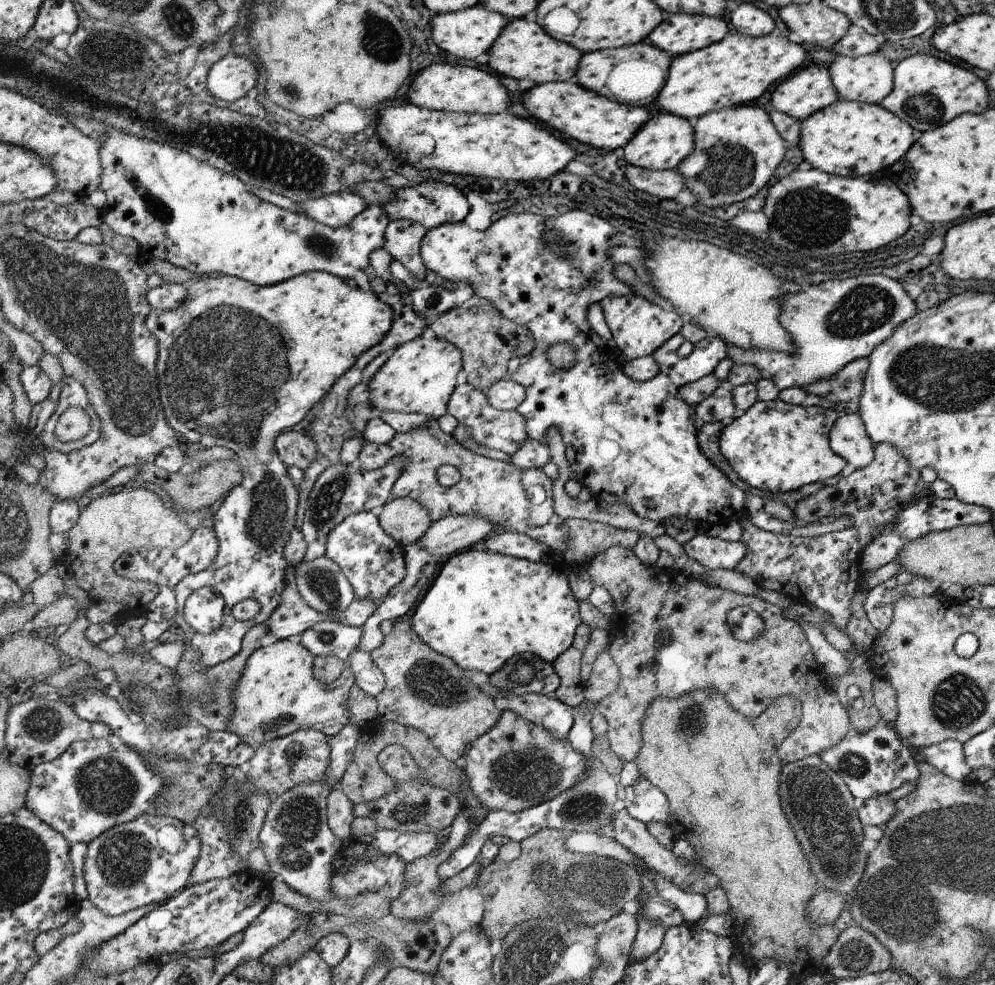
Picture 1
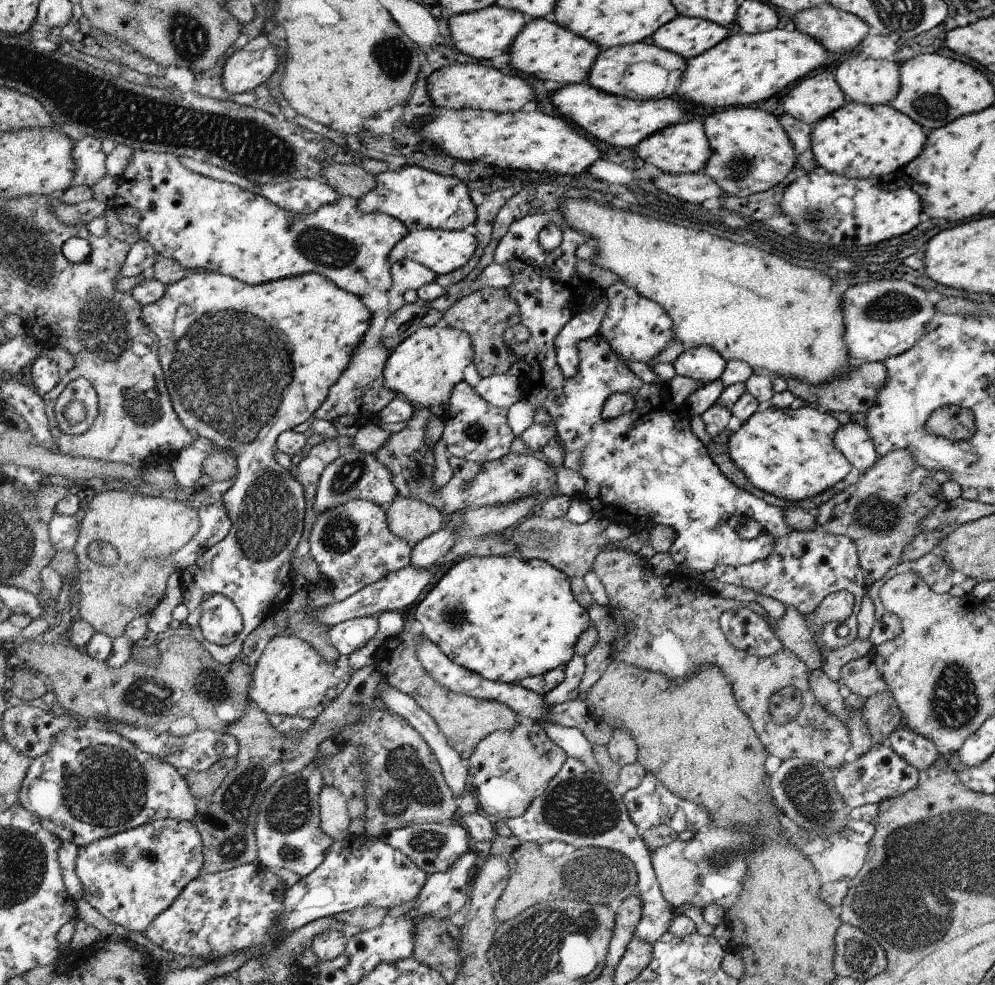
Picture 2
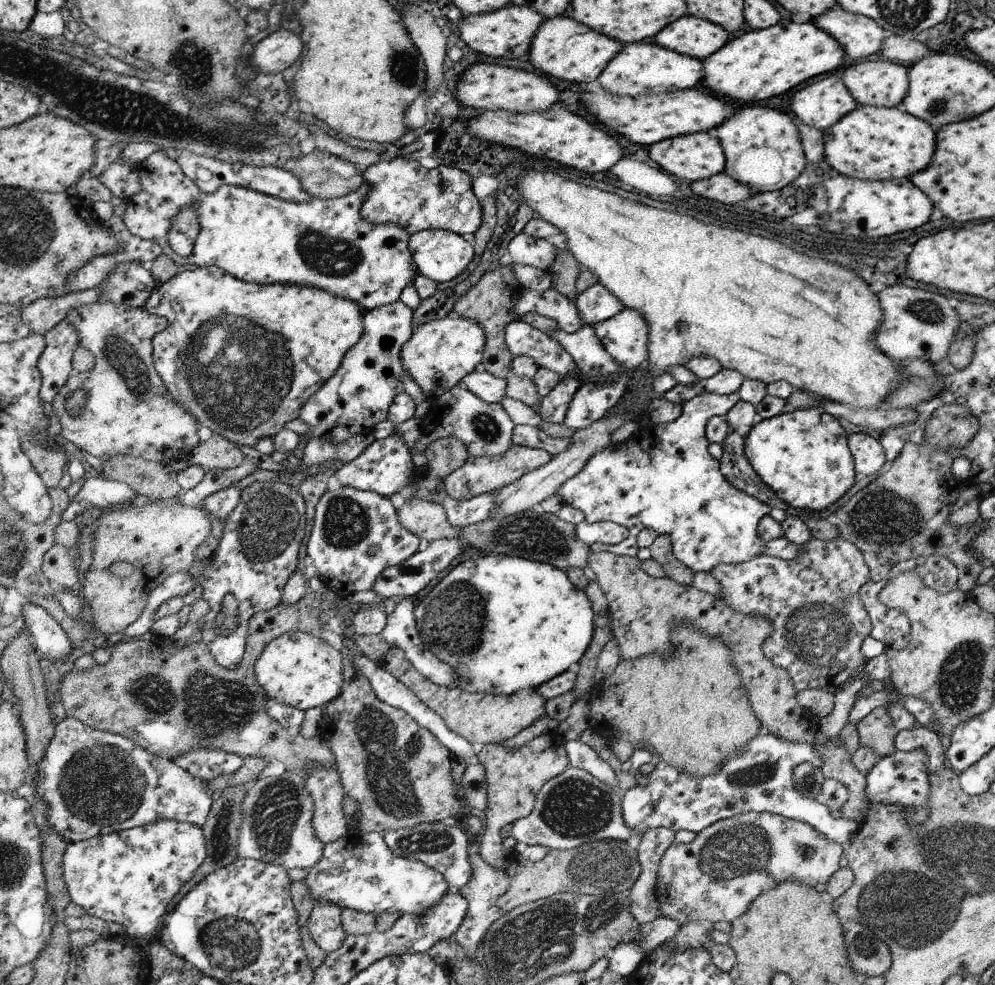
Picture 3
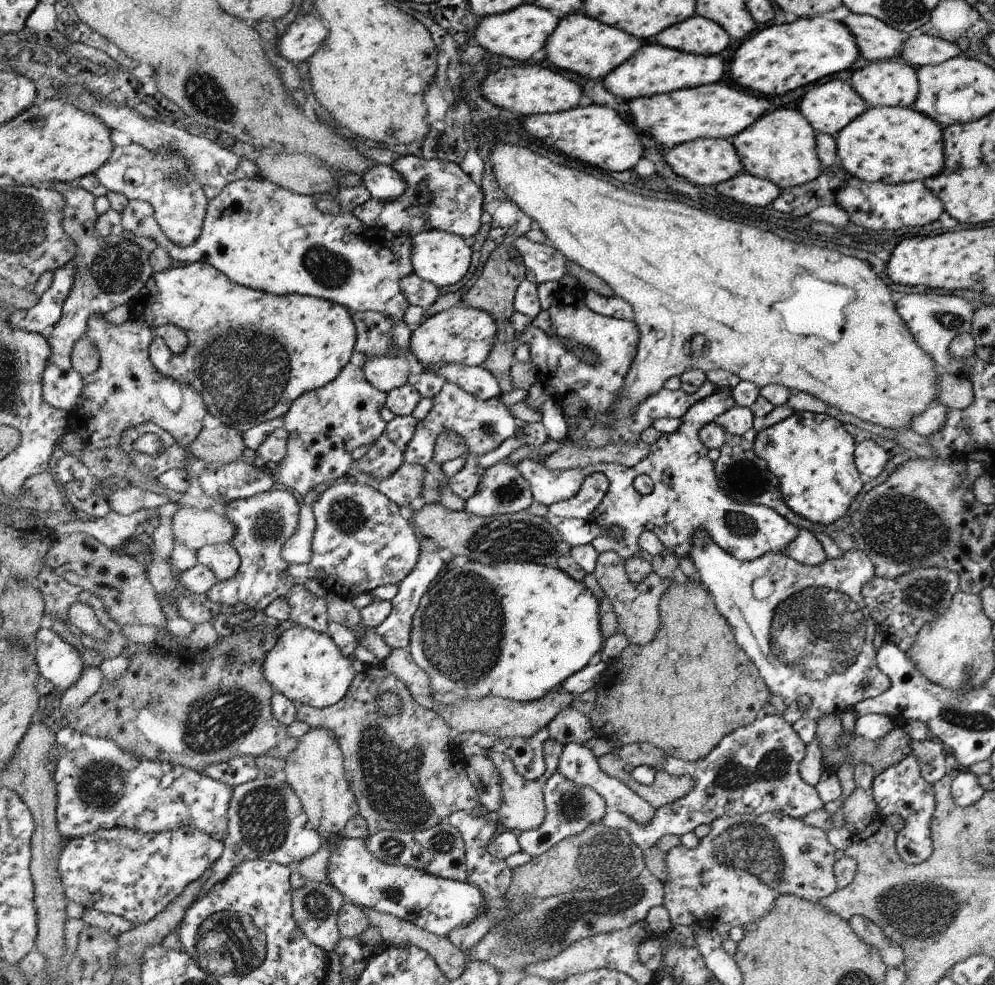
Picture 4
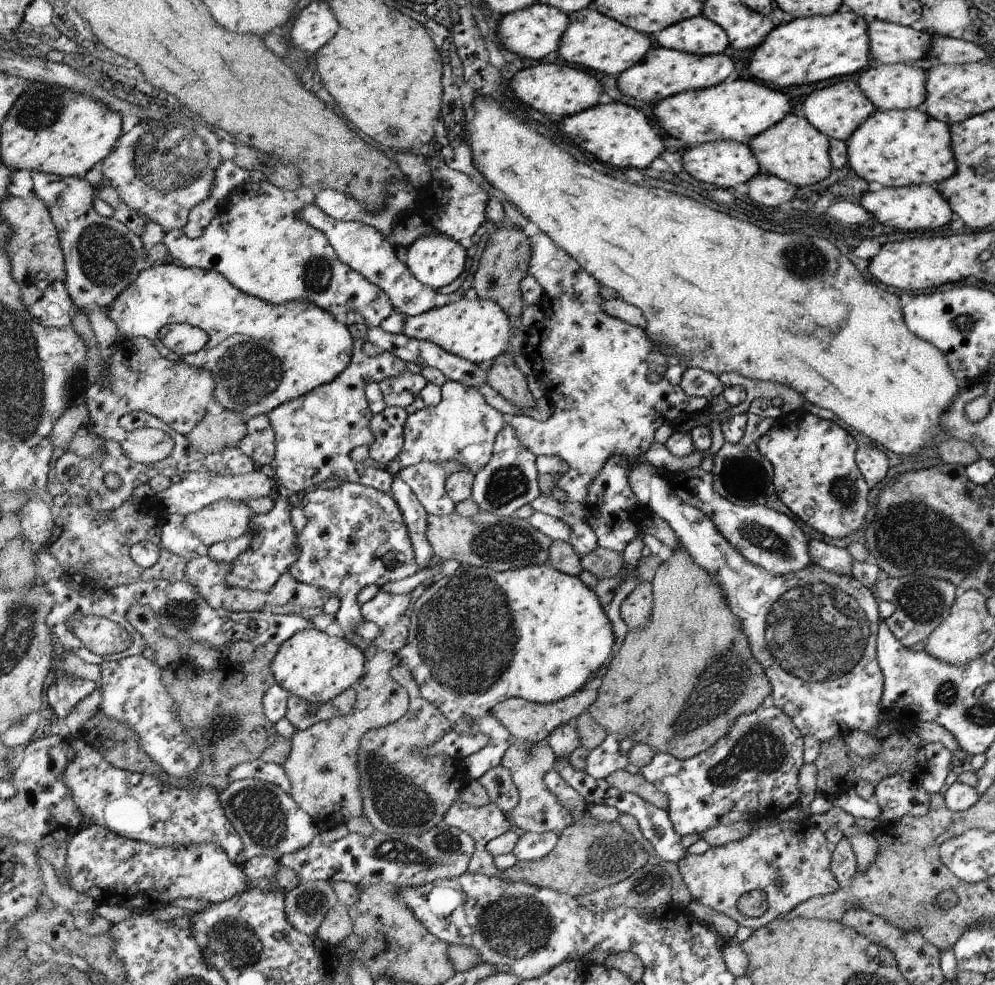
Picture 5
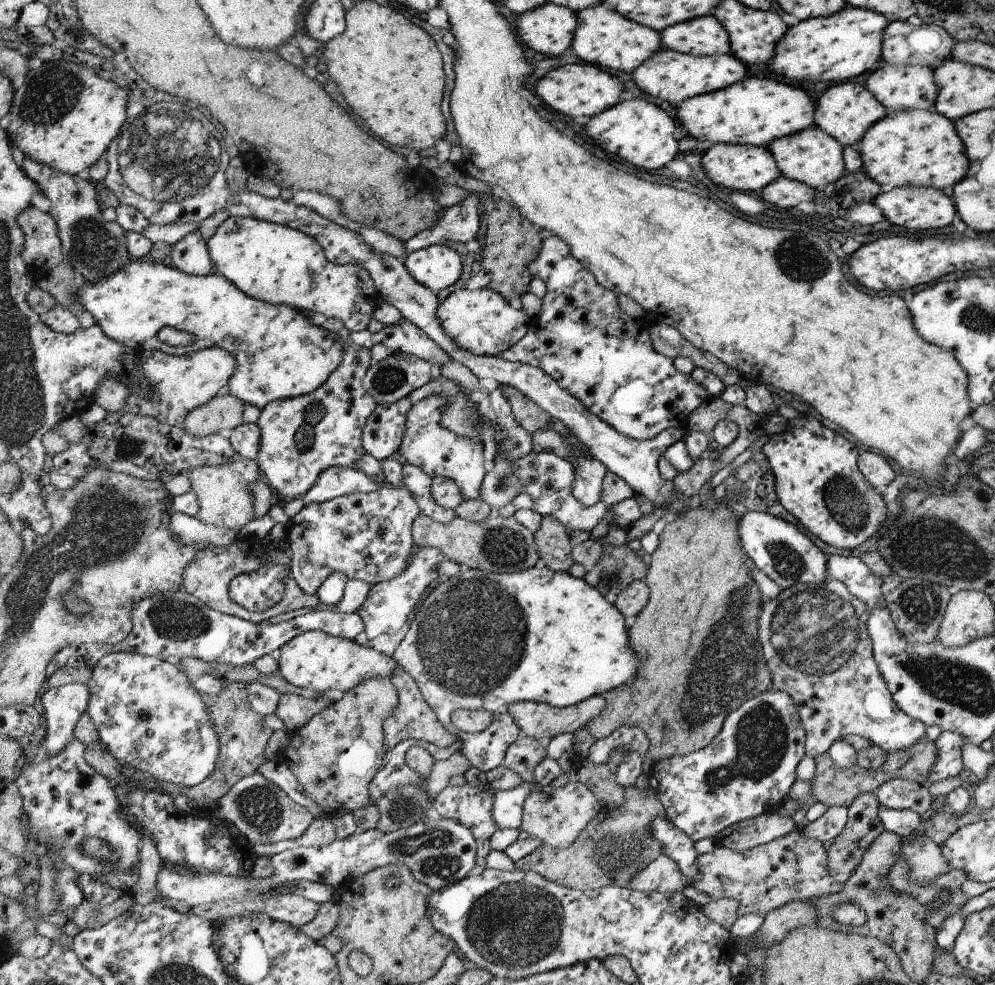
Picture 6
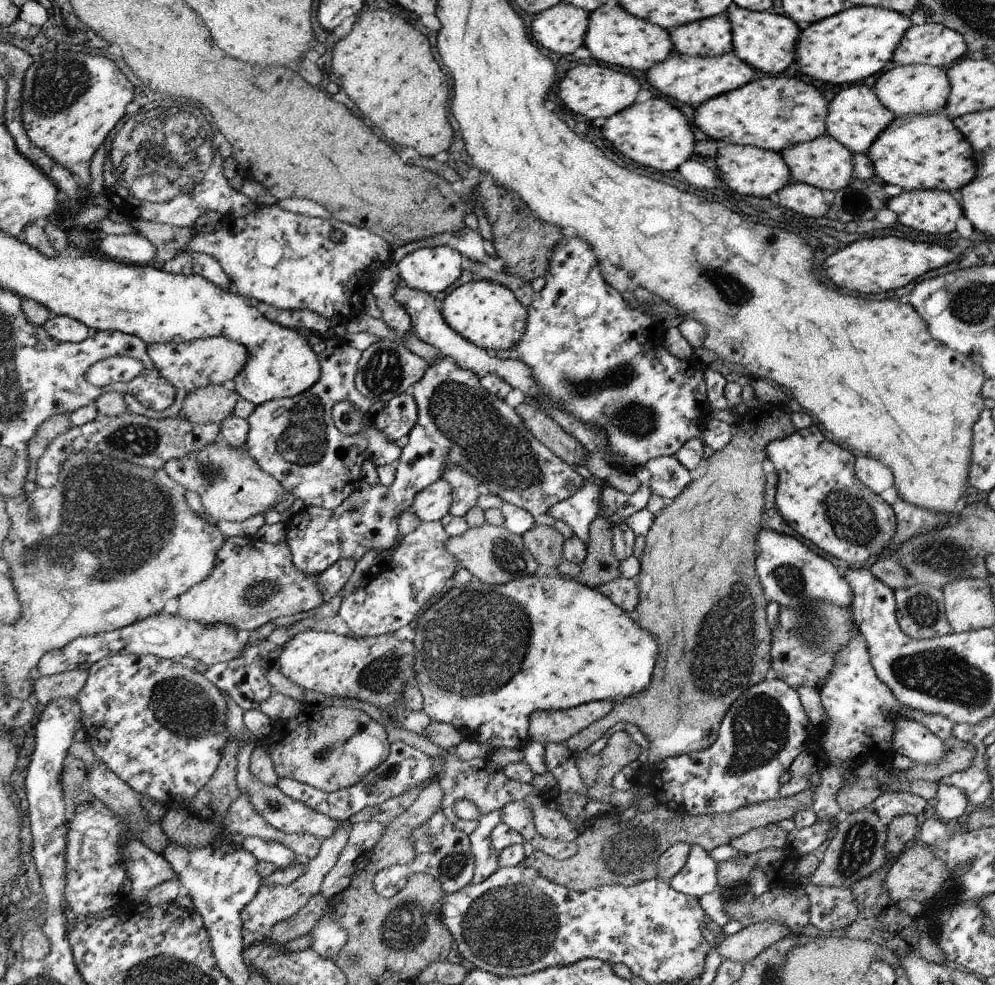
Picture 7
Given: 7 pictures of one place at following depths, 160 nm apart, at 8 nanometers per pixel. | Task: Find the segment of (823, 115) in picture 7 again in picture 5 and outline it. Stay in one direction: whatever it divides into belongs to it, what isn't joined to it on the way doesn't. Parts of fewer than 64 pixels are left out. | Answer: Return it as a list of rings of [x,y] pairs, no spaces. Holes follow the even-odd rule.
[[[733,77],[719,85],[683,93],[658,101],[652,107],[653,117],[666,136],[684,144],[704,144],[714,141],[747,143],[784,120],[790,113],[788,98],[774,88],[754,80]]]

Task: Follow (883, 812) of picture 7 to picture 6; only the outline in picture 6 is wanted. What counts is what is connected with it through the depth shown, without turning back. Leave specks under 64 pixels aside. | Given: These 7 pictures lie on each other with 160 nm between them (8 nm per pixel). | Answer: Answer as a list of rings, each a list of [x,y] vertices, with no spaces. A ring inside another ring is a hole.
[[[896,777],[885,782],[875,793],[882,807],[889,809],[912,809],[920,817],[934,810],[934,798],[926,785]]]

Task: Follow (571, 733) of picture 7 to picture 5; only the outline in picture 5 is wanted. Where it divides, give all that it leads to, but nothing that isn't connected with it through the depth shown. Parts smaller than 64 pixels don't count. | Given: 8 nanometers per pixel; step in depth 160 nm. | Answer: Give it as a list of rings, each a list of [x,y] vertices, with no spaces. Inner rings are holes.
[[[584,686],[570,697],[551,703],[533,703],[520,697],[512,697],[499,702],[491,709],[491,715],[504,724],[516,741],[530,743],[545,742],[546,738],[559,726],[566,725],[580,716],[596,700],[596,686]]]

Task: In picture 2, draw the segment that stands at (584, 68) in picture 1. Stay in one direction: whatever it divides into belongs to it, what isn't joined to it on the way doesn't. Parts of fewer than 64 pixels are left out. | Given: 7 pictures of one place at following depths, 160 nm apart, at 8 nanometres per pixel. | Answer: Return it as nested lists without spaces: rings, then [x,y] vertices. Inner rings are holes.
[[[649,40],[629,45],[618,45],[601,50],[586,82],[598,91],[618,95],[627,99],[663,99],[678,94],[686,74],[688,61],[681,55],[657,47]]]

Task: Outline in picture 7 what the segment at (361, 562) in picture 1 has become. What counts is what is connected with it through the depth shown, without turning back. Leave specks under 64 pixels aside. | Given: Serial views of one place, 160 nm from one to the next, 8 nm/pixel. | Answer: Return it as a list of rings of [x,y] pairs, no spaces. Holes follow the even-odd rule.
[[[438,356],[434,364],[429,364],[424,377],[420,378],[409,392],[418,404],[419,417],[415,429],[408,436],[410,439],[408,444],[401,449],[394,482],[389,487],[381,485],[375,488],[364,483],[336,510],[304,507],[300,514],[289,514],[288,520],[284,523],[285,542],[291,547],[296,566],[304,574],[320,575],[344,558],[352,558],[357,563],[370,550],[376,550],[380,559],[388,551],[395,549],[396,542],[400,538],[399,518],[404,512],[408,512],[416,494],[444,478],[450,465],[464,468],[464,472],[476,478],[479,484],[485,484],[491,494],[505,503],[530,512],[535,525],[552,526],[565,540],[575,536],[572,528],[562,520],[556,520],[550,511],[556,502],[563,502],[575,494],[584,485],[585,479],[570,464],[536,439],[524,420],[520,418],[519,412],[508,406],[504,399],[488,392],[478,375],[460,367],[450,356]]]

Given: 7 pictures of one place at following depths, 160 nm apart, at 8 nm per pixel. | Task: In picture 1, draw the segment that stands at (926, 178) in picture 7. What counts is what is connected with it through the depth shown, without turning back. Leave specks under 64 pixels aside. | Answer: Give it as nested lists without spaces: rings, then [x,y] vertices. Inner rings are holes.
[[[839,99],[800,123],[798,146],[803,160],[814,168],[845,177],[886,174],[890,166],[908,154],[918,133],[899,115],[879,104]]]

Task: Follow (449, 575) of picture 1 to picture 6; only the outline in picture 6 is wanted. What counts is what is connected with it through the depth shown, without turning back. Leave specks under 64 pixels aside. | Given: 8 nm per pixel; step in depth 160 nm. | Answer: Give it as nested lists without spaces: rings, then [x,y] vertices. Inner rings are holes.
[[[534,566],[517,573],[501,573],[467,567],[454,577],[440,581],[424,598],[392,657],[416,681],[424,700],[435,710],[440,722],[457,735],[463,744],[460,751],[471,766],[487,773],[503,764],[507,749],[522,734],[510,714],[510,706],[515,702],[536,701],[567,707],[633,682],[639,660],[631,649],[630,632],[624,619],[620,610],[599,590],[568,571]],[[518,634],[524,634],[520,656]],[[460,709],[490,711],[492,722],[479,733],[456,730],[451,717]]]

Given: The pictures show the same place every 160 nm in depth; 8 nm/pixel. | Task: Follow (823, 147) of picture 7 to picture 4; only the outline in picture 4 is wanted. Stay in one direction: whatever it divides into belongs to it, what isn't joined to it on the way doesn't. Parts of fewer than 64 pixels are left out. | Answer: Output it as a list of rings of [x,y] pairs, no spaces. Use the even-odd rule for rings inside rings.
[[[774,110],[763,114],[742,133],[735,134],[730,141],[736,146],[744,171],[752,176],[766,178],[780,189],[792,188],[815,180],[824,170],[816,152],[816,132],[800,110]]]

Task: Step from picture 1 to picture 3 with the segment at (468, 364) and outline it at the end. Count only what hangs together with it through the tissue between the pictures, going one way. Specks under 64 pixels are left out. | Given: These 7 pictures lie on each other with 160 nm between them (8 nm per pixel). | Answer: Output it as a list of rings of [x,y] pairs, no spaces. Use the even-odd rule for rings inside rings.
[[[512,264],[502,267],[494,265],[492,270],[484,273],[482,278],[464,296],[461,296],[453,306],[453,314],[465,319],[472,319],[482,326],[486,332],[487,344],[483,352],[482,364],[490,374],[507,379],[511,375],[513,356],[506,343],[506,328],[509,322],[518,318],[514,313],[514,305],[524,290],[514,278]]]

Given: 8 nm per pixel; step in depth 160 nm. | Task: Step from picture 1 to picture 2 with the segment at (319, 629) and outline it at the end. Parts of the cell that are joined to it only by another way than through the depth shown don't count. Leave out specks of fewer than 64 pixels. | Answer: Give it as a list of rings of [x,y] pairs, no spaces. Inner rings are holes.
[[[377,616],[358,617],[327,629],[328,642],[340,655],[348,656],[362,648],[379,629]]]

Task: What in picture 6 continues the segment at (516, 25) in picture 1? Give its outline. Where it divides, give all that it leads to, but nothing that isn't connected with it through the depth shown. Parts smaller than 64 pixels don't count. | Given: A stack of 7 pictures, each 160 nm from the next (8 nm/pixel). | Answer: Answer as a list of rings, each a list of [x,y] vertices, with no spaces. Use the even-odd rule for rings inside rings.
[[[600,2],[578,12],[578,28],[575,30],[574,44],[570,52],[582,63],[631,74],[661,48],[663,42],[659,31],[624,18],[624,15],[609,8],[606,2]]]

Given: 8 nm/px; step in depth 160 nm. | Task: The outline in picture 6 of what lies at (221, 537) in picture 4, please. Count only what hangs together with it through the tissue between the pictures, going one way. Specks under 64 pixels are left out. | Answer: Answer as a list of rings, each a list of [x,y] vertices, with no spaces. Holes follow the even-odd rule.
[[[240,458],[227,465],[192,469],[186,475],[200,497],[200,512],[197,517],[207,525],[238,532],[255,518],[253,495],[248,490],[248,484],[262,478],[259,463],[256,460]]]

